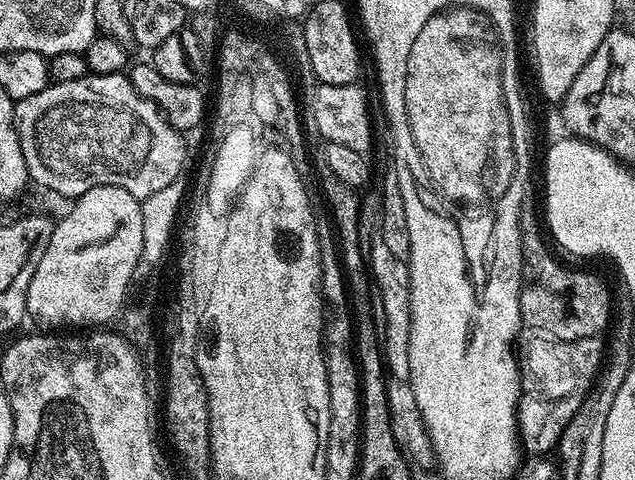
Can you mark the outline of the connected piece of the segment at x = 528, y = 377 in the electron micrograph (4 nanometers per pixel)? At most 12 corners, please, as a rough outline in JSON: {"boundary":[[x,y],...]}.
{"boundary":[[602,334],[516,338],[523,391],[586,394],[605,349]]}

